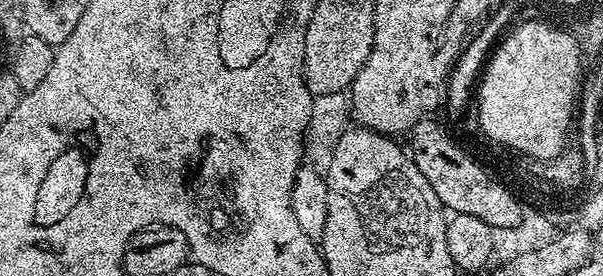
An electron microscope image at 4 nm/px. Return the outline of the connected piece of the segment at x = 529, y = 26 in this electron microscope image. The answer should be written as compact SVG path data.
M529 20L521 24L502 37L482 70L479 83L483 85L483 125L491 132L489 136L499 136L500 142L515 144L515 148L535 152L535 156L551 156L563 144L563 128L567 128L567 112L571 112L571 96L575 96L575 44L559 32L551 32L551 28Z

